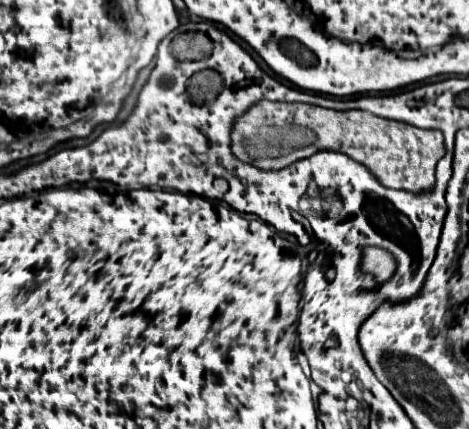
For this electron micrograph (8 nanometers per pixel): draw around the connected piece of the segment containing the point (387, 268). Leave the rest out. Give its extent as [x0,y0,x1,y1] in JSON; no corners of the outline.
[362,247,394,283]

